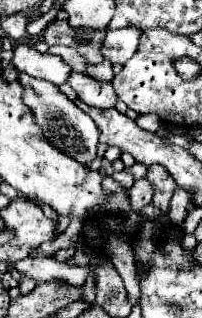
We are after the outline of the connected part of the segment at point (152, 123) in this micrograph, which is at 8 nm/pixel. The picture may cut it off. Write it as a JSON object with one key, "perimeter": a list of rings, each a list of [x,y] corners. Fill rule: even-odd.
{"perimeter":[[[139,114],[135,122],[137,122],[137,126],[141,126],[143,130],[149,130],[149,132],[159,132],[163,128],[161,118],[157,118],[155,114]]]}

